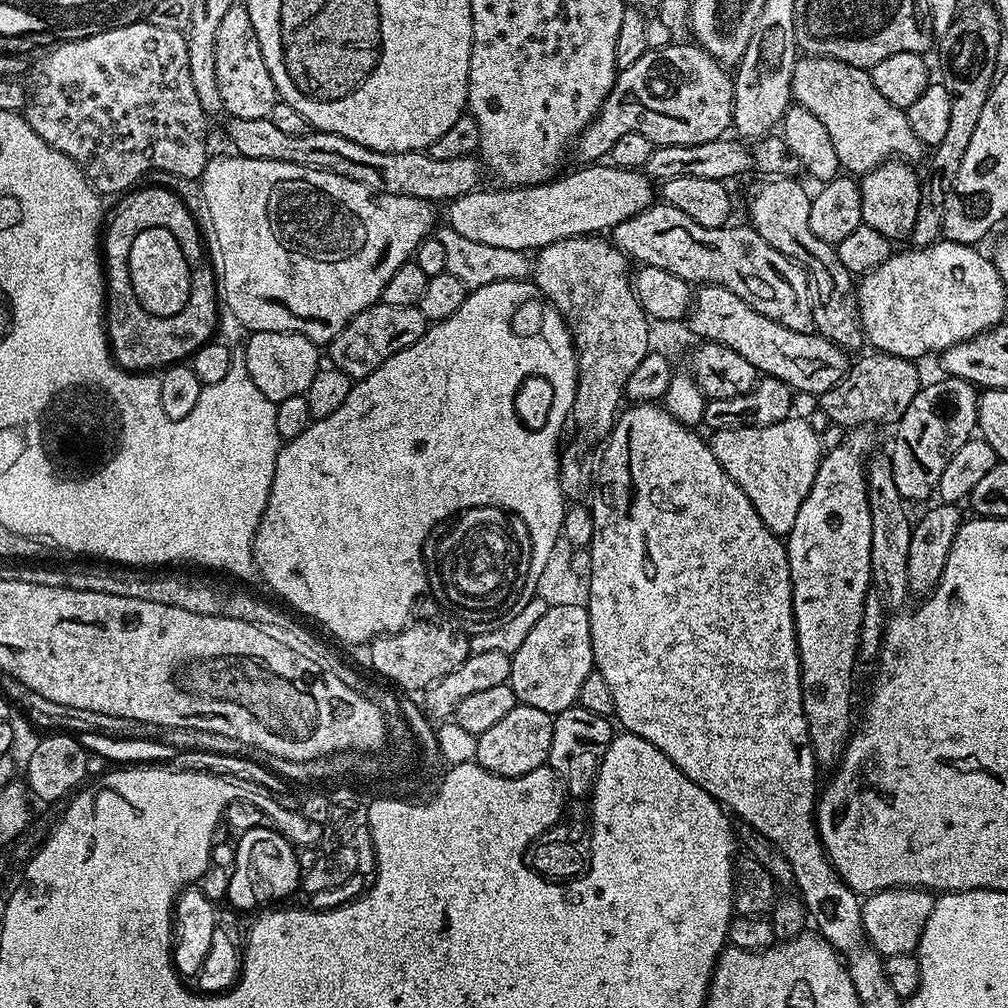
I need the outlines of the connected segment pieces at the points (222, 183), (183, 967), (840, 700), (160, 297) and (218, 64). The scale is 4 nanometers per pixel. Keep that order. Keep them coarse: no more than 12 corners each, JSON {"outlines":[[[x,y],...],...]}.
{"outlines":[[[213,155],[222,304],[327,345],[437,227],[342,174]],[[229,869],[173,891],[169,969],[179,983],[200,968],[216,930],[237,912]],[[868,432],[821,455],[786,537],[816,763],[854,728],[872,584]],[[170,233],[134,239],[130,278],[152,316],[188,300],[190,265]],[[243,3],[218,25],[214,66],[229,117],[278,102]]]}

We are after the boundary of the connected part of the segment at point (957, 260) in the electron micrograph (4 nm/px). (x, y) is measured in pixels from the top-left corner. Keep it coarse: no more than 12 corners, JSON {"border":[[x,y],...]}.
{"border":[[979,247],[893,251],[858,284],[877,352],[913,362],[1005,319]]}

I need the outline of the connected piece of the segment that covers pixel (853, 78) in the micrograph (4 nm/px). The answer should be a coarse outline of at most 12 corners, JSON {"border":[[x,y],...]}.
{"border":[[831,56],[794,66],[792,99],[826,126],[845,173],[922,145],[869,69]]}

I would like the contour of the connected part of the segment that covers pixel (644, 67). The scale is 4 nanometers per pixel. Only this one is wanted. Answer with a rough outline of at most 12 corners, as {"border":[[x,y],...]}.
{"border":[[695,43],[619,69],[576,137],[579,163],[622,134],[656,146],[721,139],[733,73]]}

